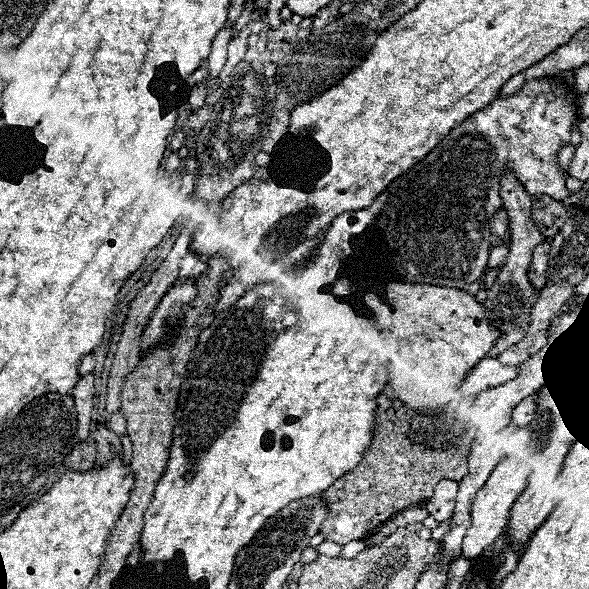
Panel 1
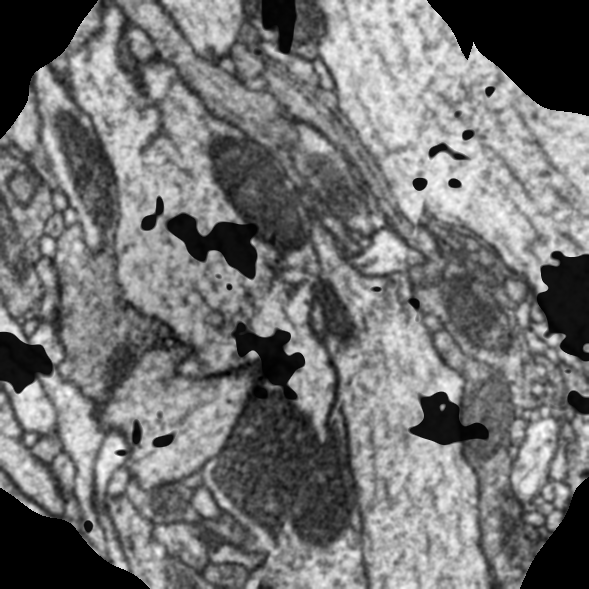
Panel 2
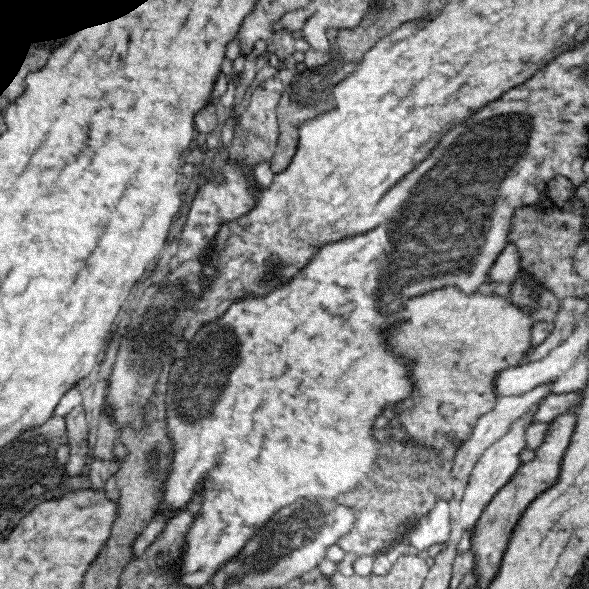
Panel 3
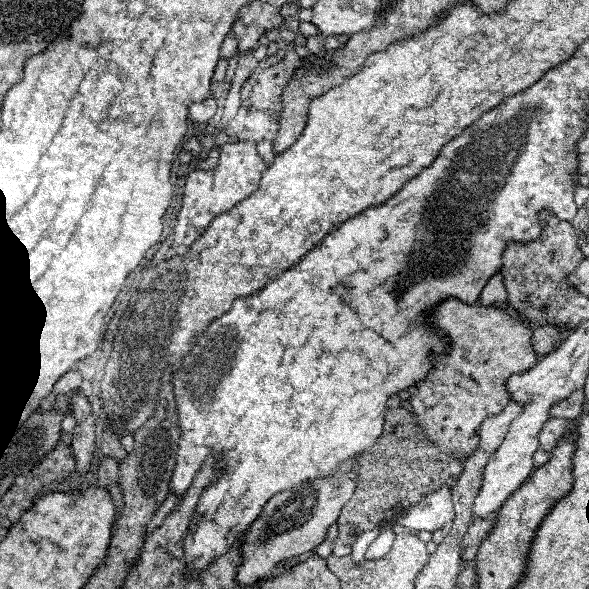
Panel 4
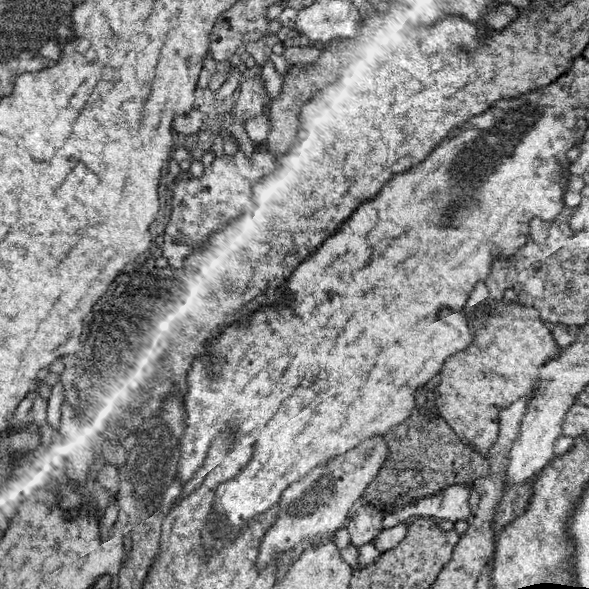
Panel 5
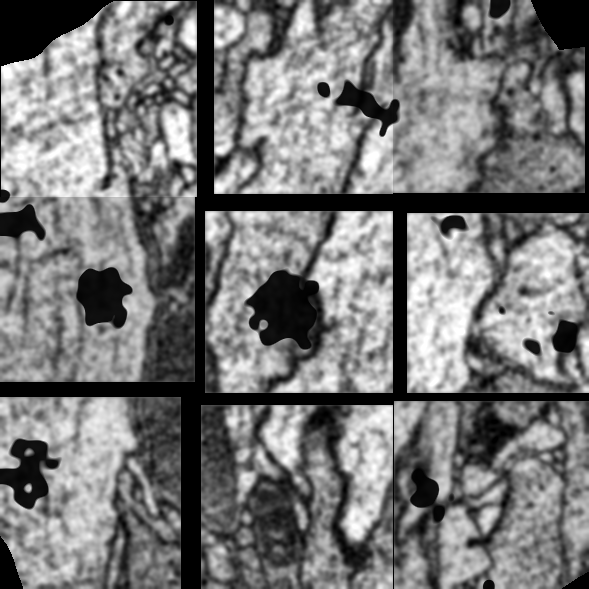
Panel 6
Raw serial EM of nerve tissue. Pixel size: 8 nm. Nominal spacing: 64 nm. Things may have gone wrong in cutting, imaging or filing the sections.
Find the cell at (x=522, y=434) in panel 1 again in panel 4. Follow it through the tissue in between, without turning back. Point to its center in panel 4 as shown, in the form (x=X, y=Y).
(x=555, y=430)

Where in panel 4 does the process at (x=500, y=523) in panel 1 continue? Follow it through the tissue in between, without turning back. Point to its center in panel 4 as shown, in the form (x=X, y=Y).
(x=560, y=374)

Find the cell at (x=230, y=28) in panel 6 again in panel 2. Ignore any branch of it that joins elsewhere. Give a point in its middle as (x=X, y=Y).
(x=529, y=474)

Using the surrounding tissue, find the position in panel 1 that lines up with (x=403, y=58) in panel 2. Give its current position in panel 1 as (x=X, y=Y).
(x=23, y=317)

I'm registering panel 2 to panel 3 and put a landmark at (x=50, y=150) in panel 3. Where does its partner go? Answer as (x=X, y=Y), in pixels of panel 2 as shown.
(x=553, y=137)

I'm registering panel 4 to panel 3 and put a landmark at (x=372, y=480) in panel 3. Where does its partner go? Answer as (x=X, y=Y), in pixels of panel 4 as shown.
(x=369, y=458)

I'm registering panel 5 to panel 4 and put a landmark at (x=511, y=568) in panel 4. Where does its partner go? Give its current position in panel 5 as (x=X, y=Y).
(x=538, y=547)

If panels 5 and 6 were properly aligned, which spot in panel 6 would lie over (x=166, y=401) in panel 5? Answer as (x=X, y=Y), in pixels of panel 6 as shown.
(x=250, y=466)

